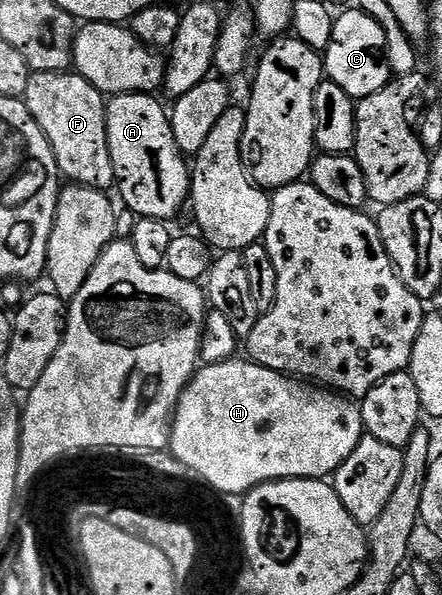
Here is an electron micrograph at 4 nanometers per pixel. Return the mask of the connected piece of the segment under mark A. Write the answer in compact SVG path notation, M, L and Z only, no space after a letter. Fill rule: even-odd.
M115 94L107 101L108 148L112 152L114 181L124 196L128 211L138 218L171 220L181 212L182 205L187 205L192 170L172 136L167 107L162 107L156 99L154 94Z

